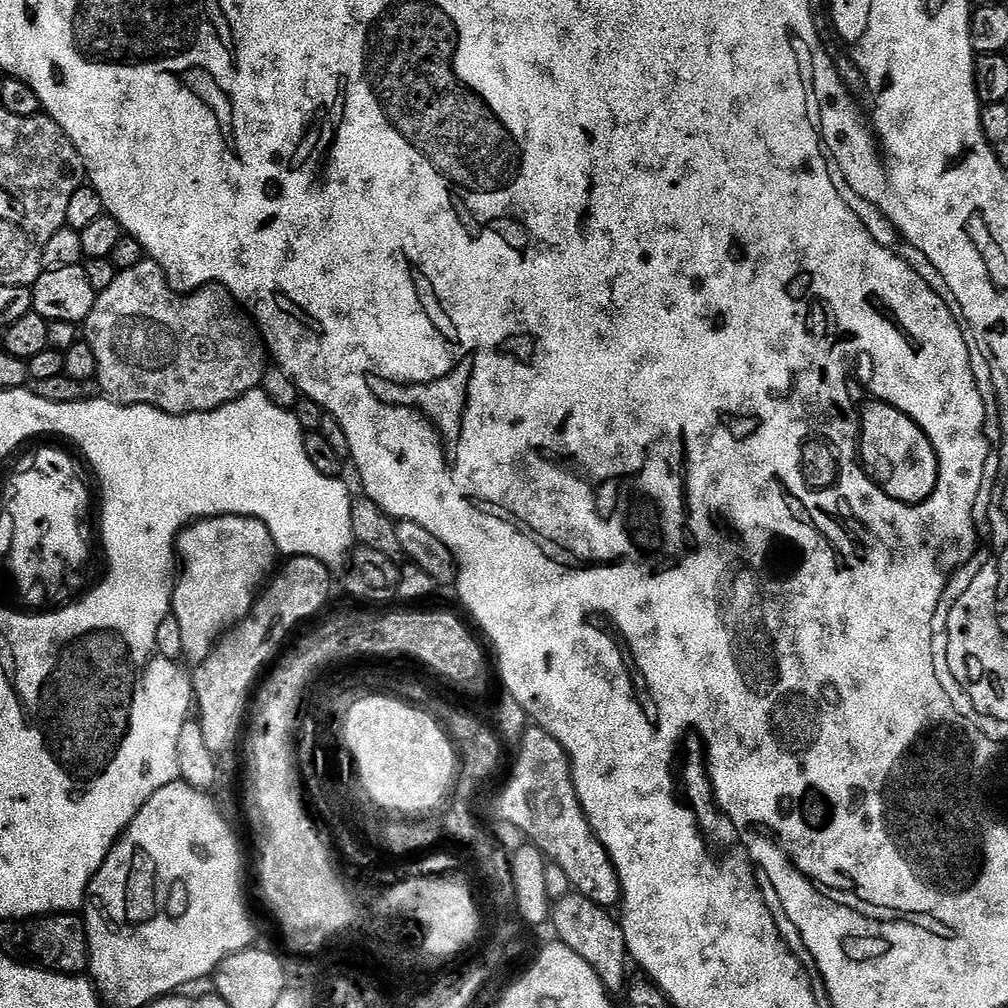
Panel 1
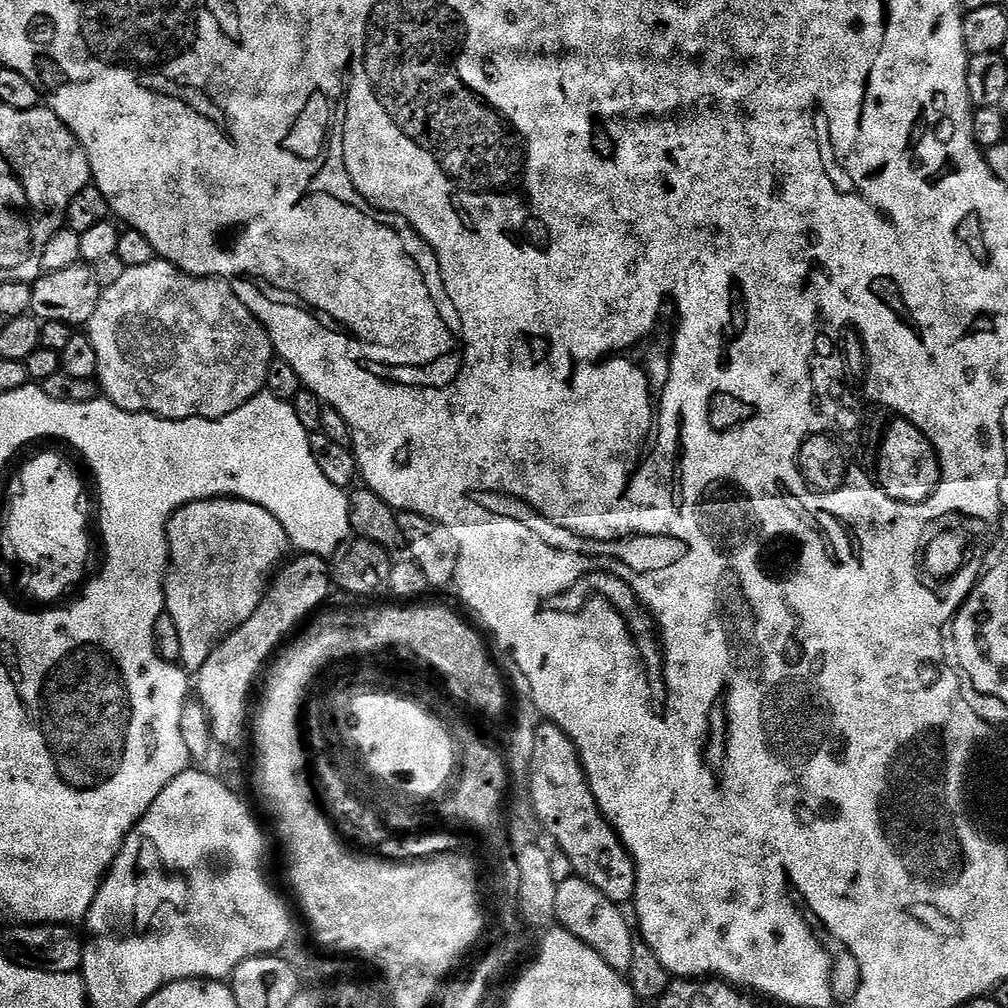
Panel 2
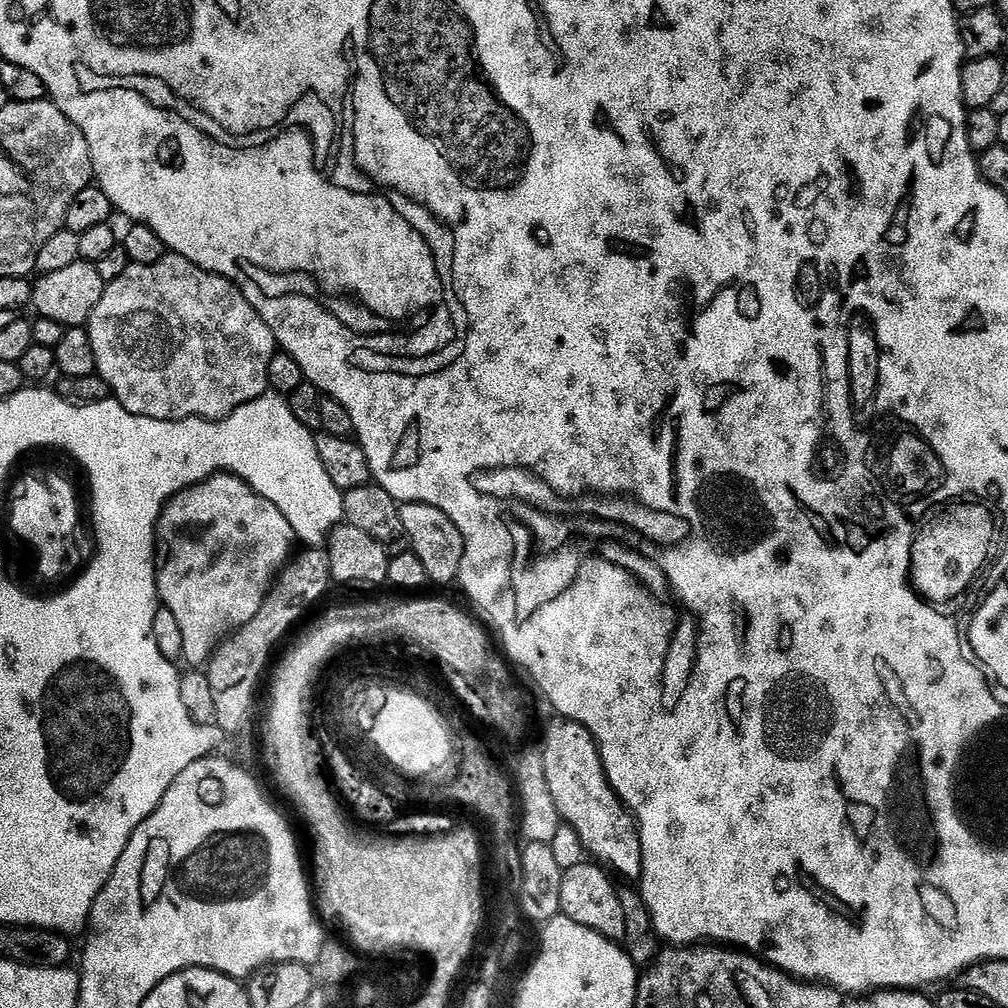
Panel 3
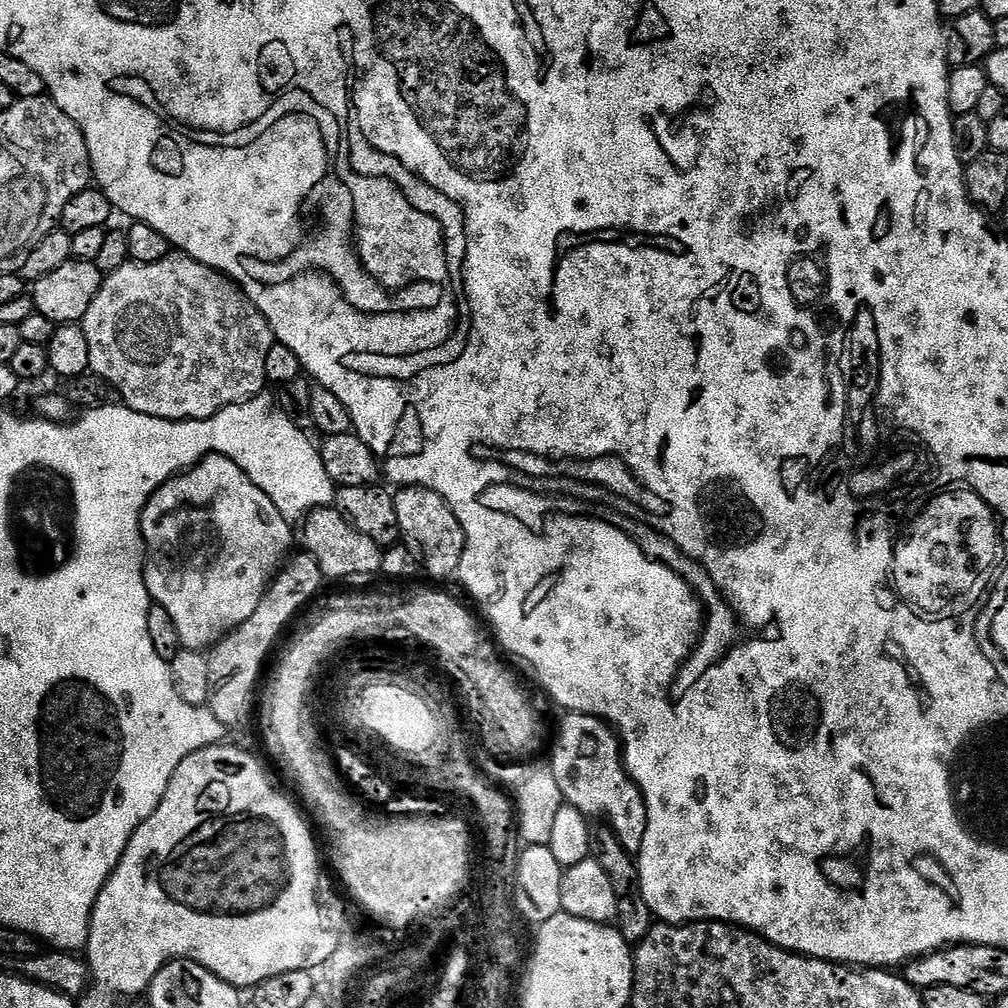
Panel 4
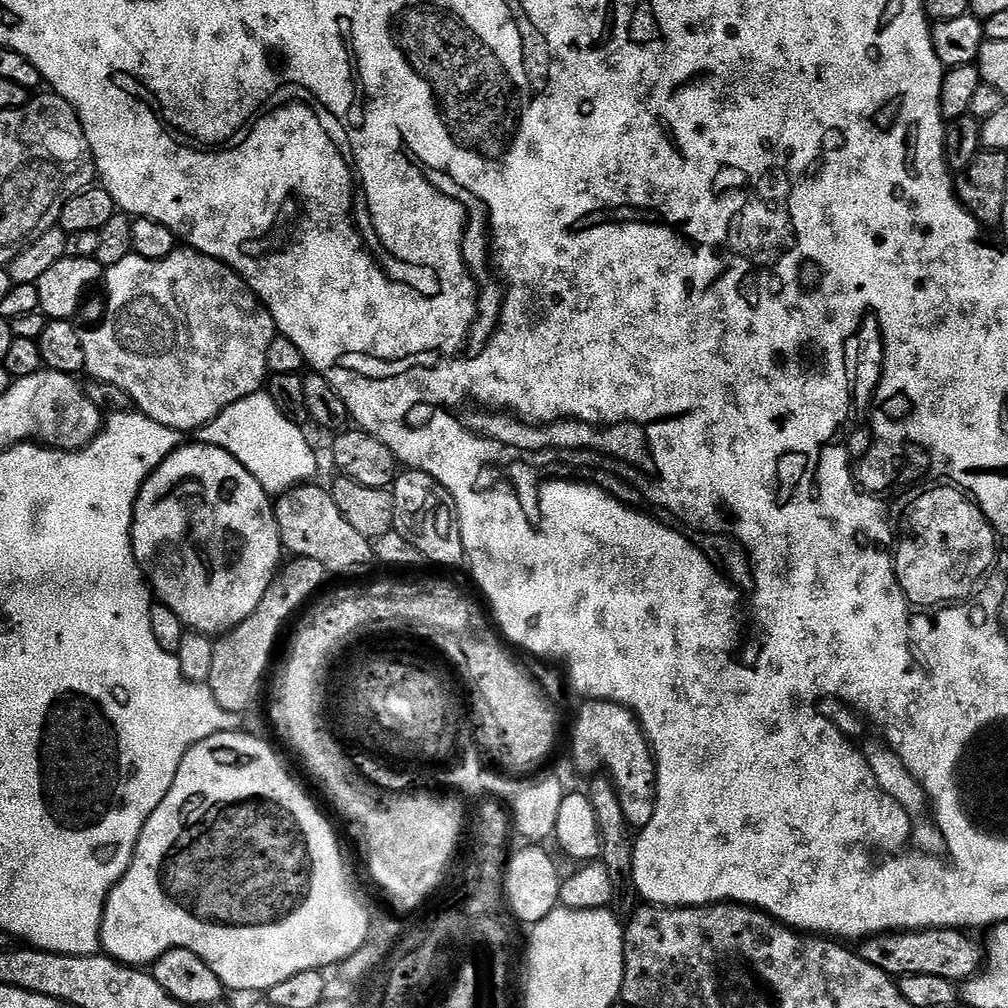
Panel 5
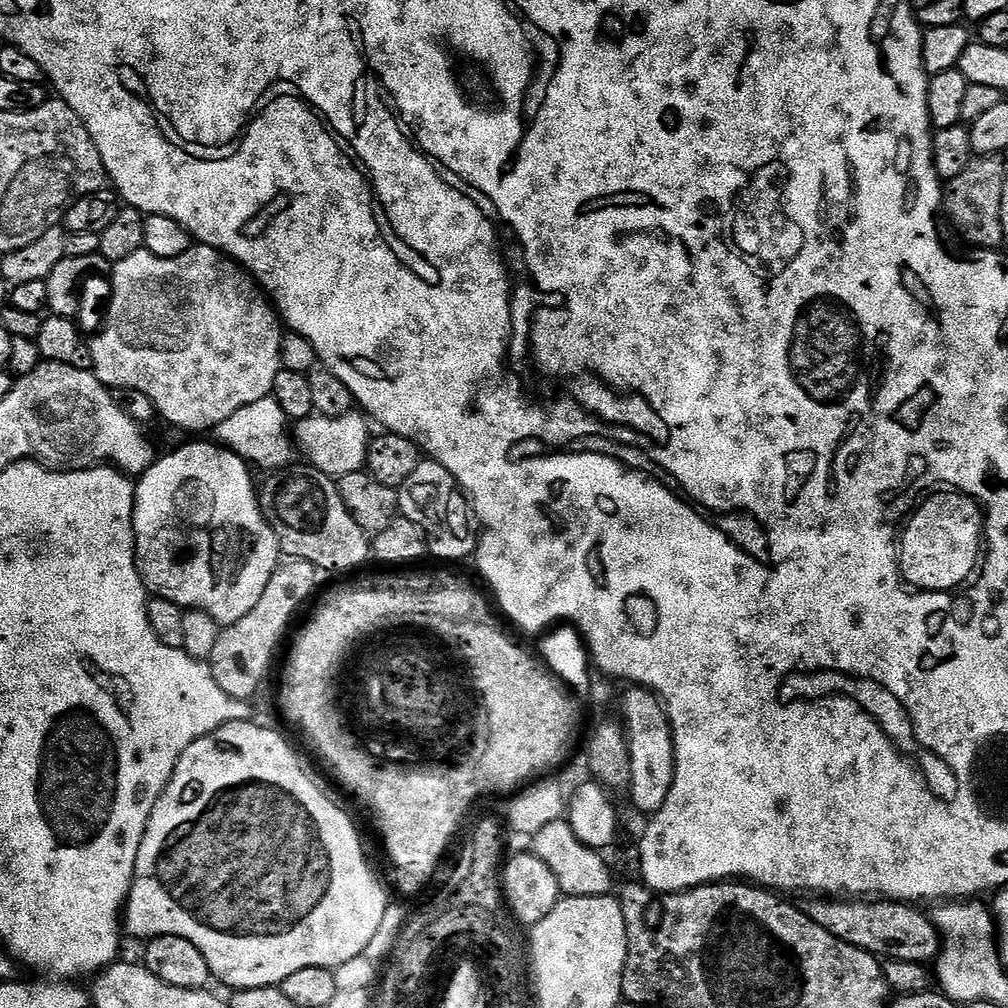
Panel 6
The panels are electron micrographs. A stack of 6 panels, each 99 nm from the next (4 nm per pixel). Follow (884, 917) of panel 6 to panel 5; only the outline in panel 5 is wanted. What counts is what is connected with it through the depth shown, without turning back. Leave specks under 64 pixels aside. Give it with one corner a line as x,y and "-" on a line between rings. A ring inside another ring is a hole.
926,928
918,932
885,932
867,937
859,945
860,957
882,970
887,976
899,978
910,974
935,974
938,978
963,982
975,976
984,966
985,949
971,940
967,931
958,928

